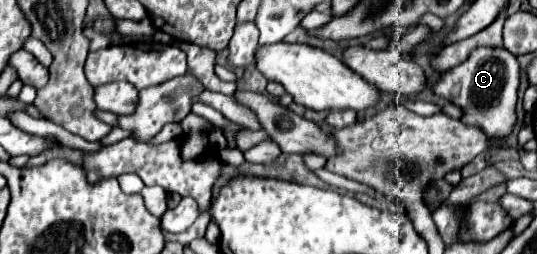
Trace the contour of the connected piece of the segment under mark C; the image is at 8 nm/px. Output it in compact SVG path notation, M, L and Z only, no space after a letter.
M476 47L462 65L442 73L432 85L436 97L448 99L462 109L462 123L480 129L488 137L506 137L516 125L520 87L520 63L504 47Z

